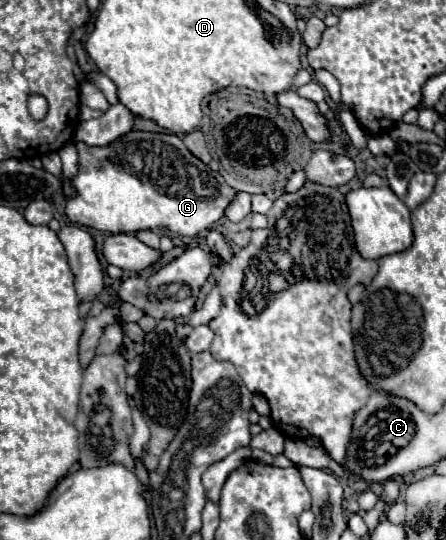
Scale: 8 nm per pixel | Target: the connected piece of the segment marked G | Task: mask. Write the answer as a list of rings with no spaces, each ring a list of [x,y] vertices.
[[[131,131],[107,147],[91,147],[83,141],[77,143],[79,151],[79,173],[73,179],[77,197],[67,199],[67,217],[73,223],[95,227],[107,233],[137,233],[143,229],[165,227],[179,235],[197,235],[211,229],[215,221],[225,215],[227,205],[235,197],[235,189],[225,183],[221,173],[211,171],[199,161],[185,143],[173,133],[145,133]]]

